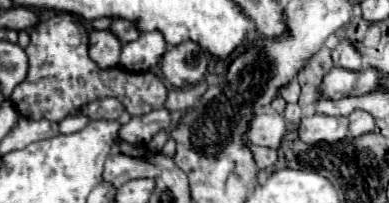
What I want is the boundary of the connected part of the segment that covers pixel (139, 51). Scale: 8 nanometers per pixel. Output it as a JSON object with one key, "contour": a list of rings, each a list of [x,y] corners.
{"contour":[[[145,31],[139,39],[123,45],[119,65],[127,71],[149,71],[153,69],[163,53],[167,51],[167,43],[159,31]]]}

